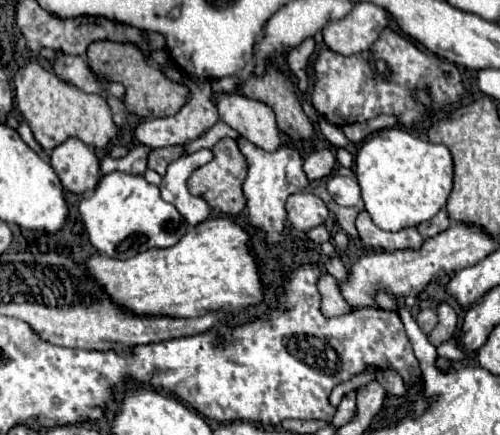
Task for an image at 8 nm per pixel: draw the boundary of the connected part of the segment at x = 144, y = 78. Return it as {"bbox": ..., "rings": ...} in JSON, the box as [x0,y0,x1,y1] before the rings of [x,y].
{"bbox":[87,41,189,117],"rings":[[[95,41],[87,47],[87,65],[89,69],[101,79],[101,81],[109,81],[109,83],[121,83],[125,87],[125,95],[121,97],[125,109],[133,115],[139,115],[139,117],[167,117],[167,115],[173,115],[177,113],[177,109],[181,109],[181,105],[187,101],[187,93],[189,89],[185,85],[179,85],[179,83],[173,83],[169,81],[159,69],[153,69],[147,61],[145,61],[145,55],[135,47],[135,45],[121,45],[121,43],[113,43],[113,41]]]}

